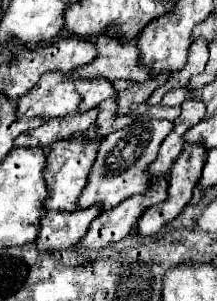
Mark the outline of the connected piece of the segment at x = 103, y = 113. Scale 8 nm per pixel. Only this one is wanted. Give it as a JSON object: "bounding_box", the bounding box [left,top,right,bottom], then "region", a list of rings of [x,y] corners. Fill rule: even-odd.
{"bounding_box":[96,98,134,138],"region":[[[108,98],[104,104],[100,104],[98,108],[98,118],[96,118],[96,136],[98,138],[106,138],[108,134],[112,134],[114,130],[126,128],[134,122],[132,116],[116,116],[116,100]]]}

